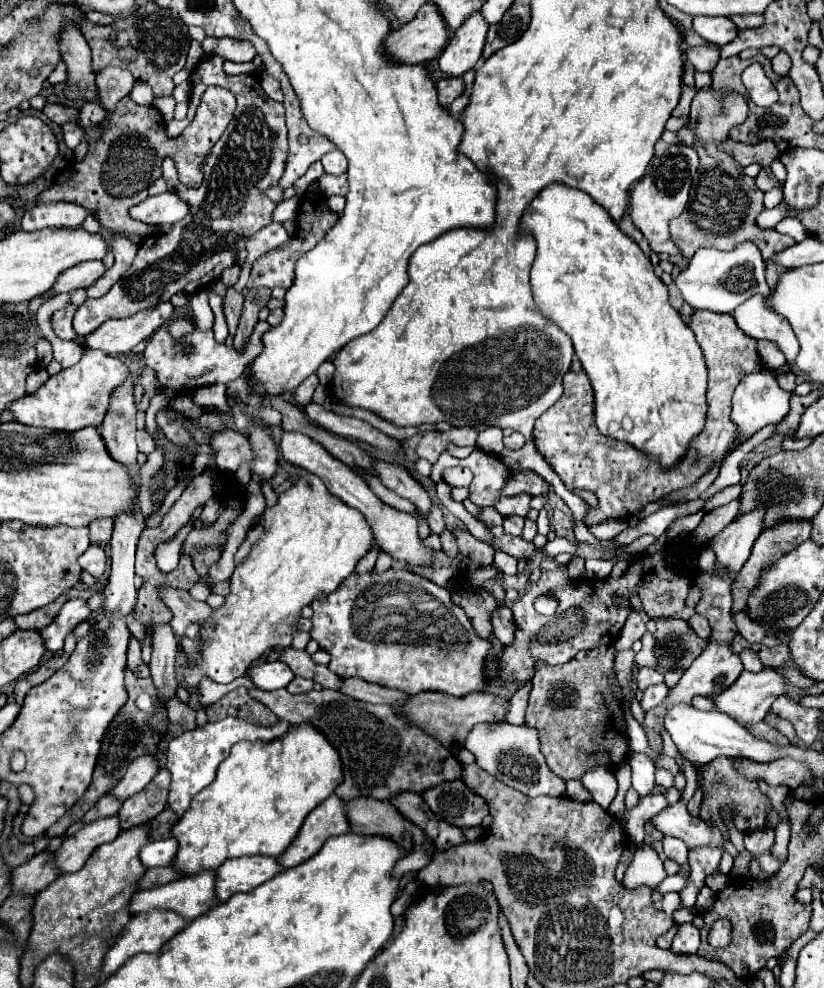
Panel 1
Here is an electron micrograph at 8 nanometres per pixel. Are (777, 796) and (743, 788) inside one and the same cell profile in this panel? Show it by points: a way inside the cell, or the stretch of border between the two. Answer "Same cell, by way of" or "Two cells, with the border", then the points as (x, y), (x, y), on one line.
Two cells, with the border (757, 780), (757, 784), (761, 793), (763, 793), (763, 795), (766, 795), (769, 798), (771, 808)

